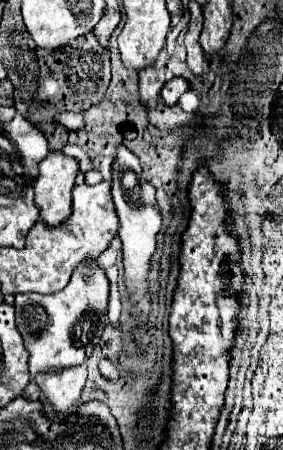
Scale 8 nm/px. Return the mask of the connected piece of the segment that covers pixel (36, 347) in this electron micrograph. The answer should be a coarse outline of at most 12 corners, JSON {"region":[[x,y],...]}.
{"region":[[97,260],[57,294],[17,294],[17,328],[39,370],[85,362],[107,326]]}

